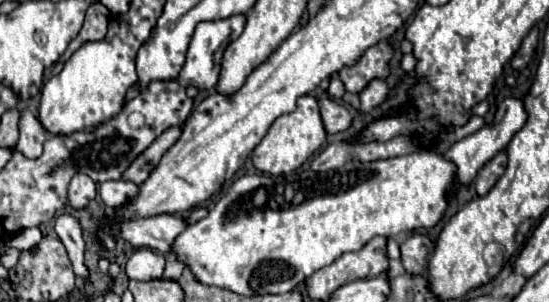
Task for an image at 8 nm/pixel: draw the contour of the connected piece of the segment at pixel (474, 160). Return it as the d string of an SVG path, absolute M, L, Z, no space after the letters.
M509 96L509 98L505 98L505 100L497 106L497 112L495 112L491 124L485 124L485 126L483 126L481 130L477 130L475 134L469 134L469 136L465 136L463 140L455 142L443 156L445 156L447 160L453 160L453 162L457 164L457 182L463 184L463 186L469 184L469 182L473 182L475 176L477 176L477 172L479 172L479 168L481 168L487 160L491 160L495 154L499 154L501 150L505 150L505 148L509 146L511 138L515 136L515 132L519 132L519 130L525 126L525 122L527 122L527 110L525 110L523 98Z

